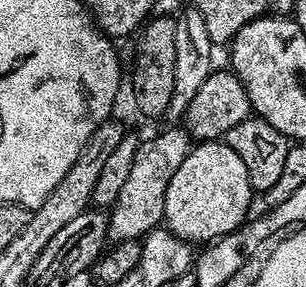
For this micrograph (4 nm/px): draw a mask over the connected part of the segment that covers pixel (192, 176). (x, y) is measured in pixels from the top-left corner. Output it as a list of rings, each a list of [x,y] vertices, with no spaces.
[[[224,140],[203,141],[190,148],[187,159],[179,163],[179,171],[175,171],[171,183],[167,183],[163,225],[184,241],[212,243],[246,224],[253,197],[255,191],[251,179],[247,179],[243,159],[239,159]]]

